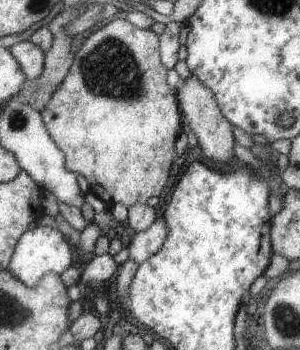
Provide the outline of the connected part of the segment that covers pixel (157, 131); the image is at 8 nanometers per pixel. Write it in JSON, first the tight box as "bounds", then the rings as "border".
{"bounds":[38,19,182,209],"border":[[[114,19],[114,21],[106,23],[106,25],[102,25],[100,29],[96,29],[94,33],[90,33],[83,41],[80,49],[72,55],[69,71],[65,74],[62,82],[53,90],[48,102],[38,111],[42,124],[48,136],[54,141],[56,148],[60,149],[63,154],[63,163],[66,171],[74,173],[76,176],[81,175],[84,177],[88,182],[89,191],[103,204],[111,207],[115,203],[119,203],[127,209],[135,204],[144,204],[148,198],[160,194],[168,179],[168,171],[175,155],[173,146],[181,132],[182,122],[176,104],[177,100],[175,99],[176,91],[171,91],[166,85],[165,76],[167,70],[159,61],[158,37],[149,28],[139,29],[133,27],[124,19]]]}

